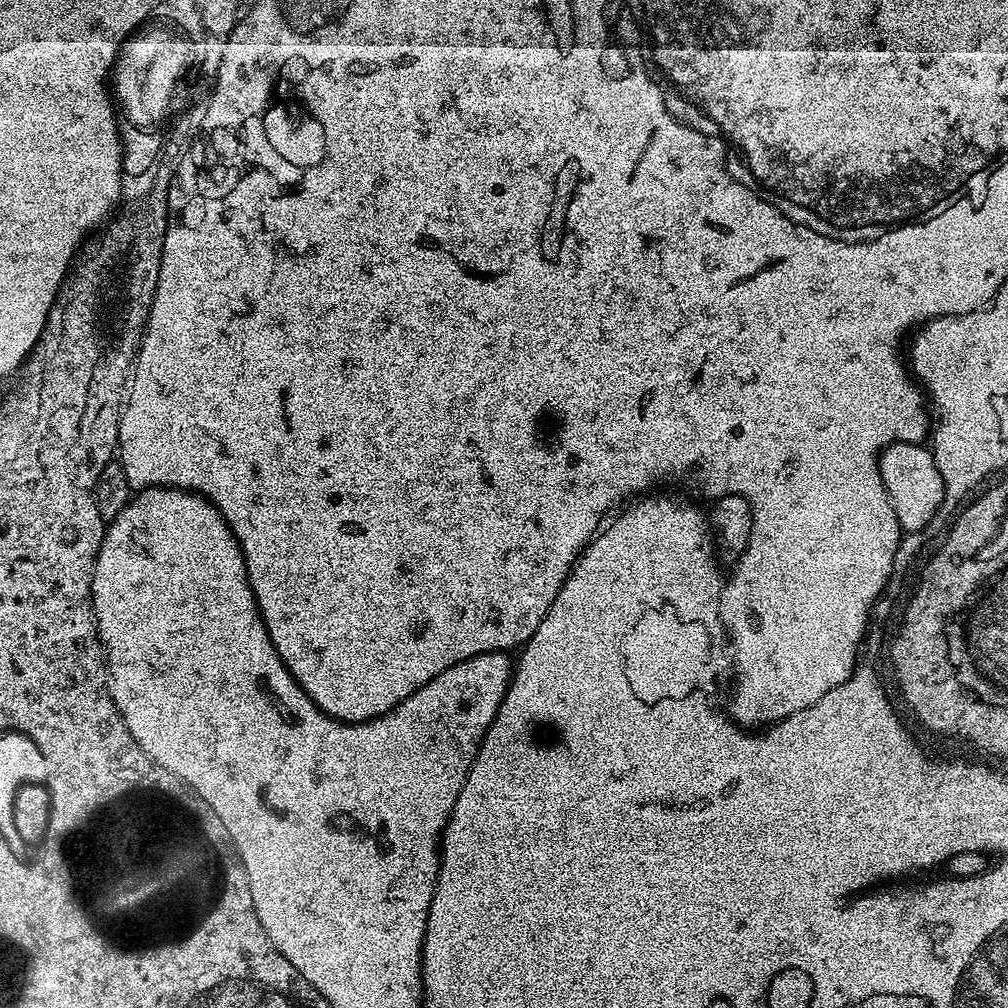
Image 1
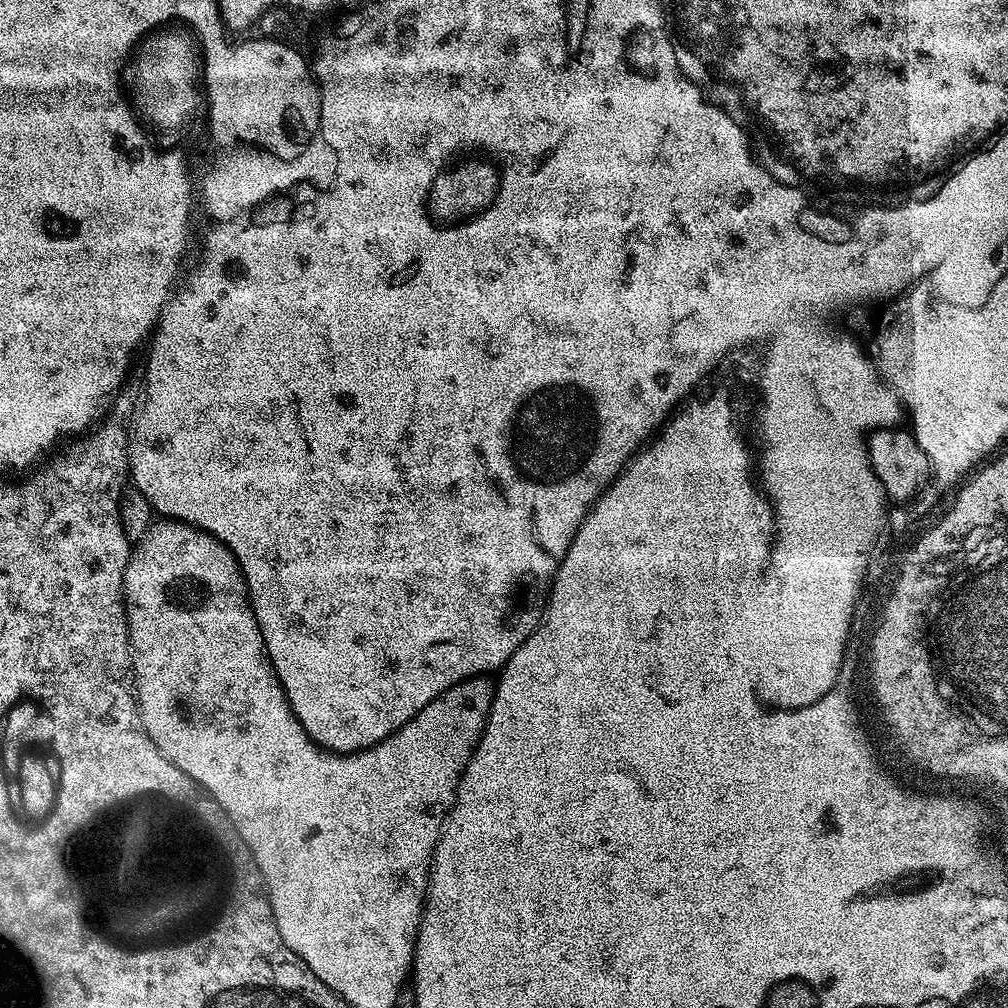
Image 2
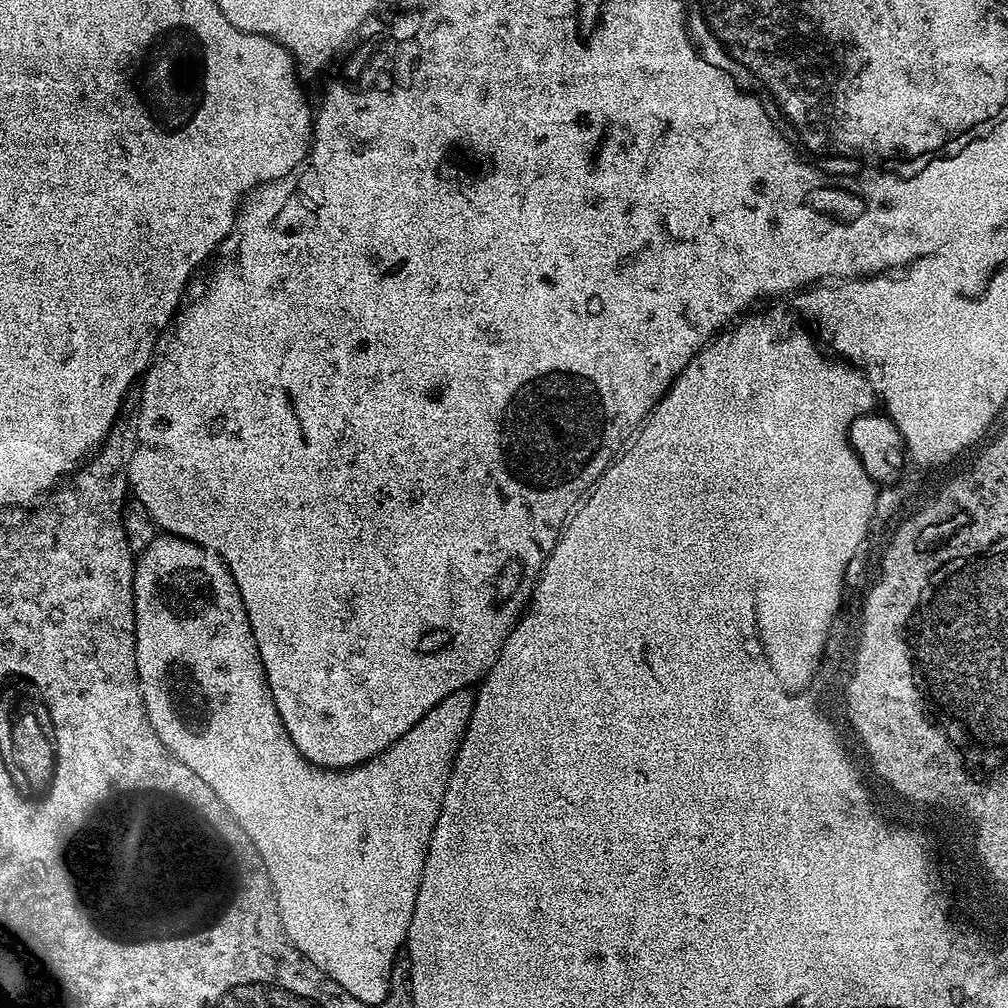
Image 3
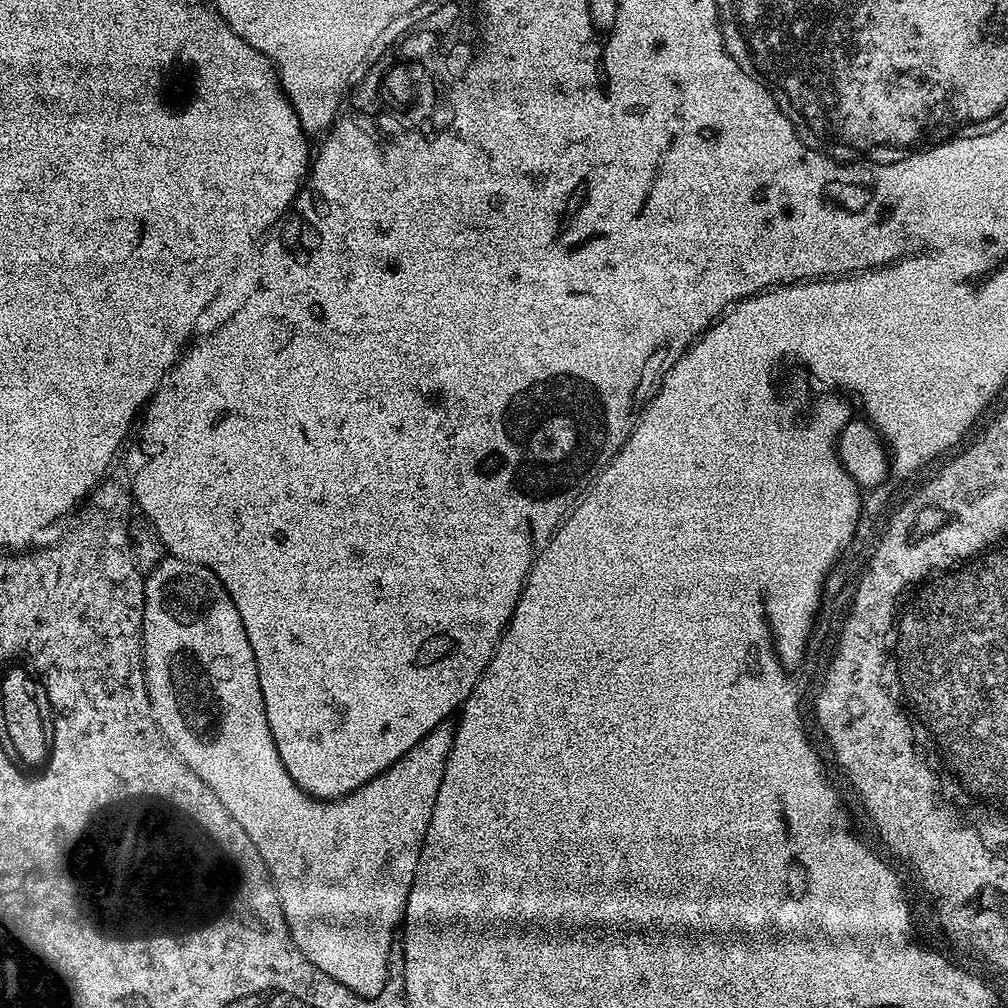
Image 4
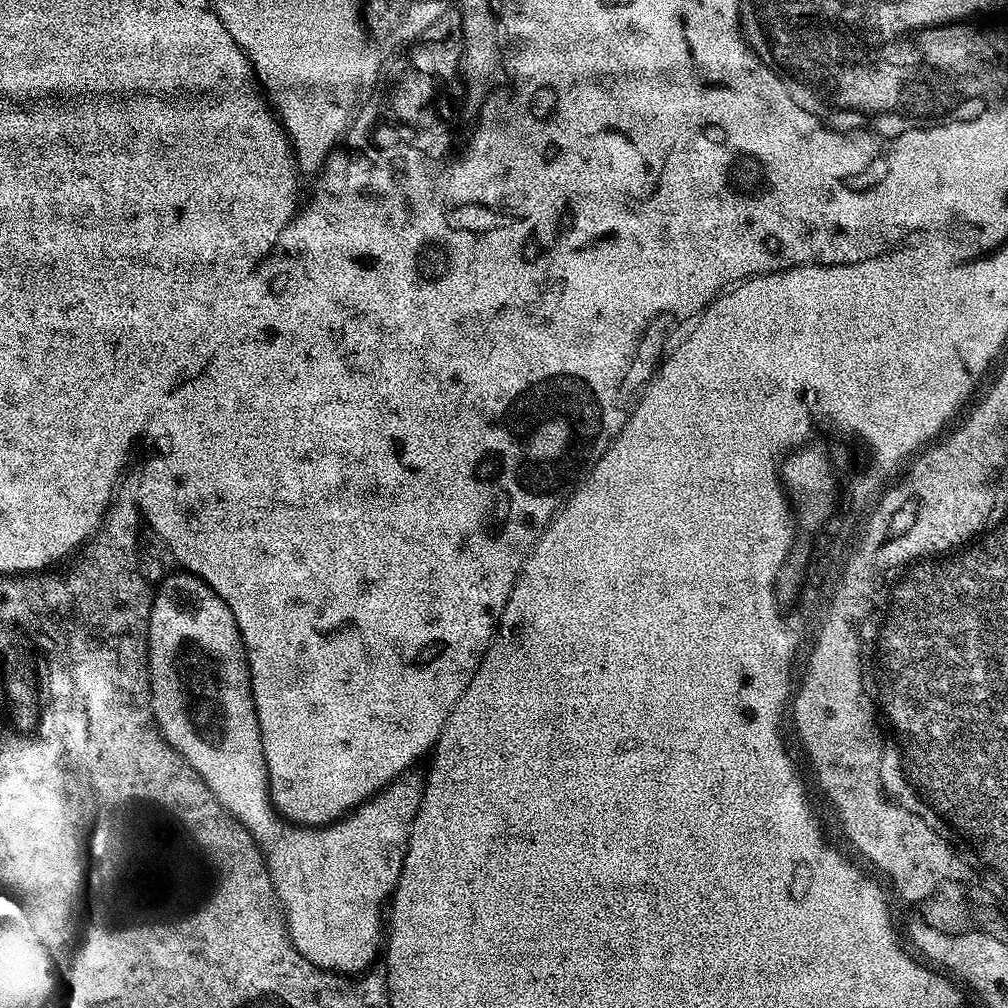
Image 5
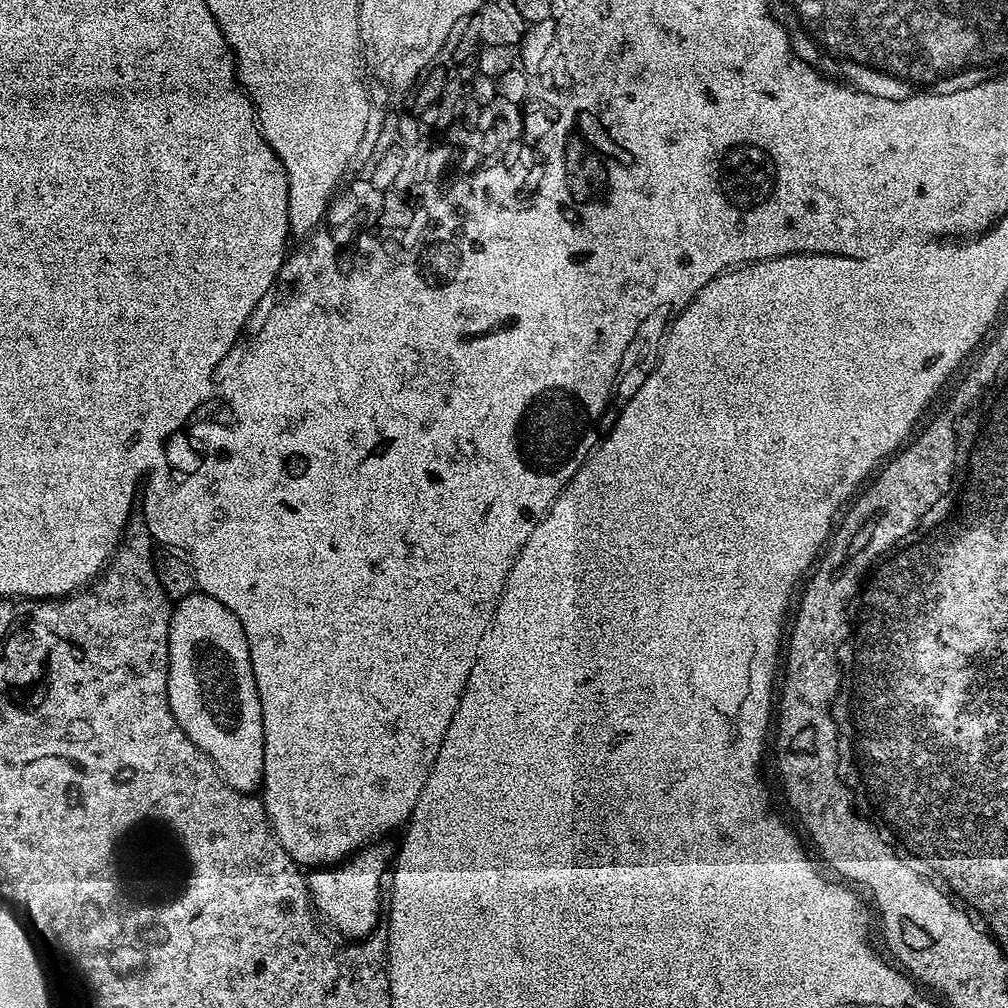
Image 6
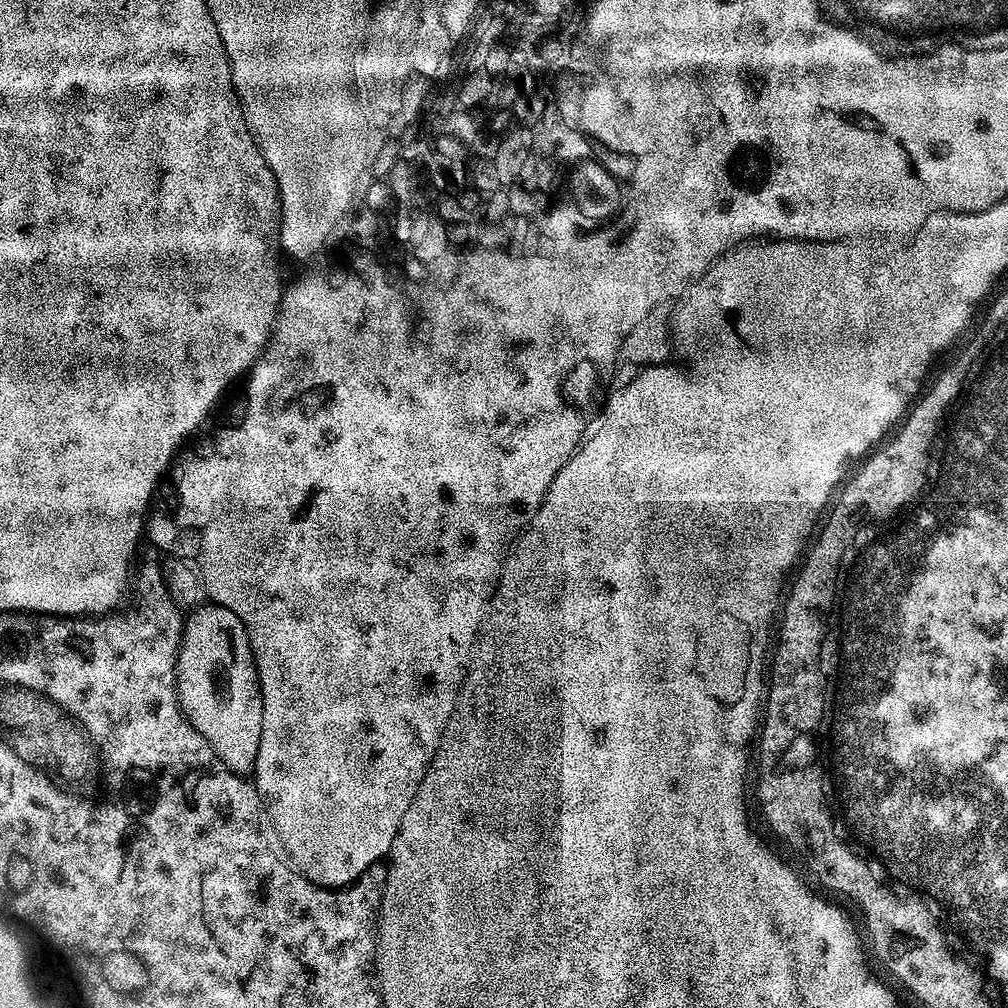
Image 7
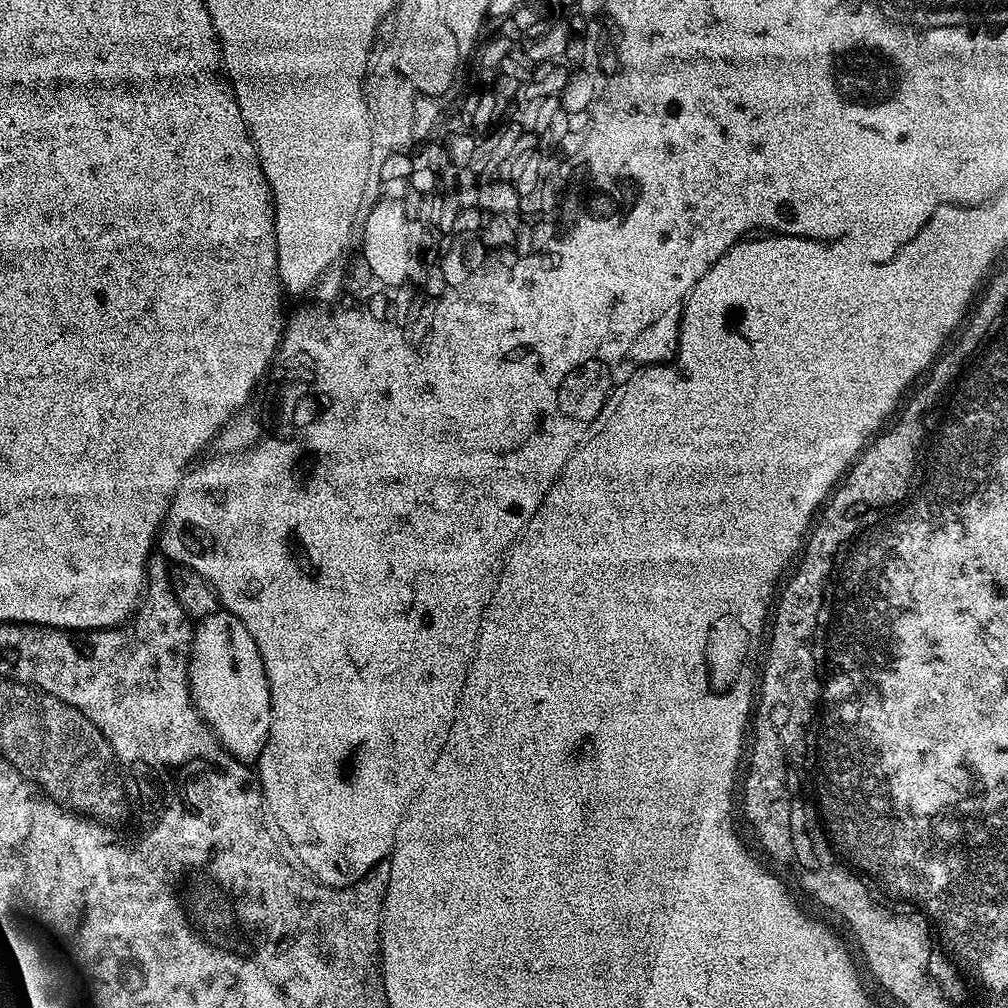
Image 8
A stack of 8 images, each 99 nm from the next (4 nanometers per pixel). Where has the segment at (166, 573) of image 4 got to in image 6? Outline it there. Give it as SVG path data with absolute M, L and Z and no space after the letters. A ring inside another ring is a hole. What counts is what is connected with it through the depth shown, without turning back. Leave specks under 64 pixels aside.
M199 590L175 601L172 609L168 635L168 701L186 738L216 763L224 781L235 792L252 794L261 787L264 779L264 727L262 702L250 662L250 646L242 622L238 622L218 598L210 598ZM376 842L361 848L355 856L343 864L313 871L307 877L308 893L312 895L312 905L325 921L329 920L344 938L368 938L382 920L382 900L380 887L385 887L386 873L390 868L390 852Z

